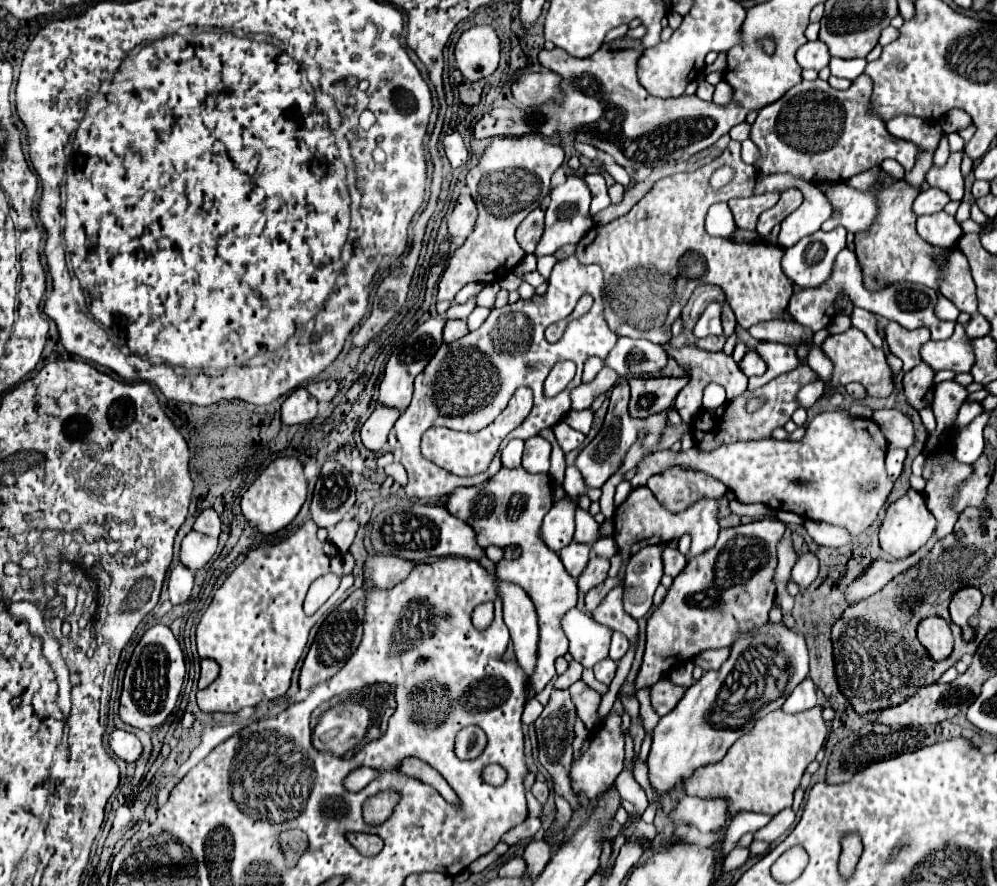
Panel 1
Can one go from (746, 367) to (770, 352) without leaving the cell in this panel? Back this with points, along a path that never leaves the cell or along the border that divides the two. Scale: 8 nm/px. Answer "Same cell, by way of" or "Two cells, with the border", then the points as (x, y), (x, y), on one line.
Two cells, with the border (749, 378), (753, 376), (762, 376), (767, 369), (767, 365), (763, 362), (763, 359), (760, 356), (757, 356), (757, 354), (755, 354), (754, 351)

